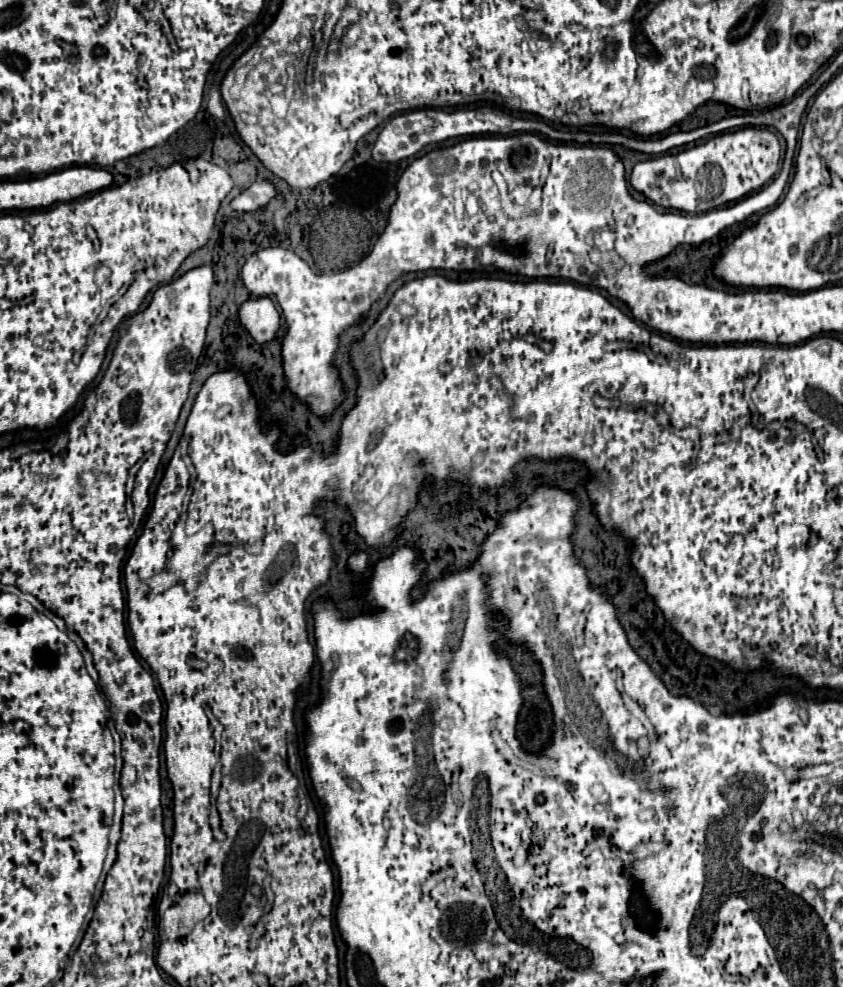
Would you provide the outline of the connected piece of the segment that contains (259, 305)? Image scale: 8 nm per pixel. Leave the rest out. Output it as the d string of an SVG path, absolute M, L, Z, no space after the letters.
M253 298L241 304L239 322L245 330L249 330L251 338L259 344L275 338L275 330L279 328L279 312L271 298Z

